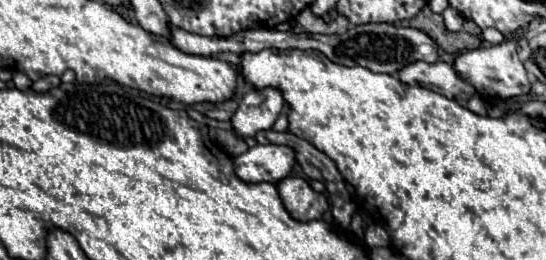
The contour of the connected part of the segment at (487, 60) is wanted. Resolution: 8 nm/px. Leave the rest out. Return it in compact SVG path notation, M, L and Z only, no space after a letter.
M524 24L522 28L518 28L514 32L512 38L504 40L498 46L488 46L488 48L480 48L480 50L468 50L462 52L456 60L454 60L454 68L456 72L466 78L480 96L488 96L488 98L518 98L518 96L528 96L530 94L530 80L528 74L518 58L518 40L524 38L524 34L528 32L528 24Z

